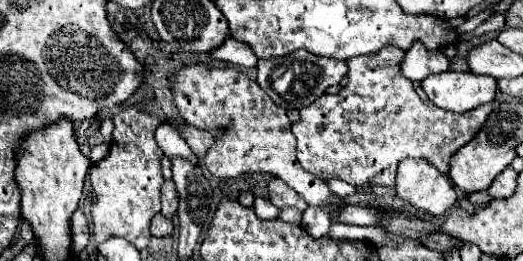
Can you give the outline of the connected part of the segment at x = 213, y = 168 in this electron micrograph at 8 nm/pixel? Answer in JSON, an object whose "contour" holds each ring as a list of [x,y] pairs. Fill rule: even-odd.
{"contour":[[[202,64],[182,66],[172,74],[170,90],[180,118],[214,136],[212,150],[204,156],[210,174],[218,178],[236,178],[254,172],[272,174],[294,188],[308,206],[328,206],[330,216],[344,210],[344,198],[336,196],[324,180],[300,168],[296,160],[296,138],[292,136],[286,110],[268,98],[244,72],[234,68],[208,68]]]}

